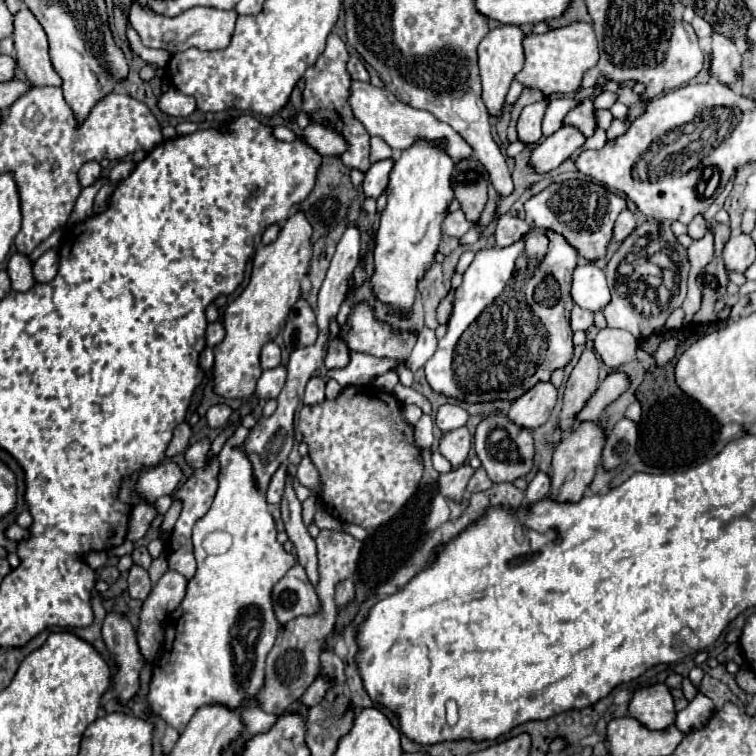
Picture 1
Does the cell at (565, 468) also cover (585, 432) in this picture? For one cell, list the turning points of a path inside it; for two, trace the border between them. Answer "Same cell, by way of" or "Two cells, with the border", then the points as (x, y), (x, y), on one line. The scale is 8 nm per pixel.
Same cell, by way of (571, 448)

